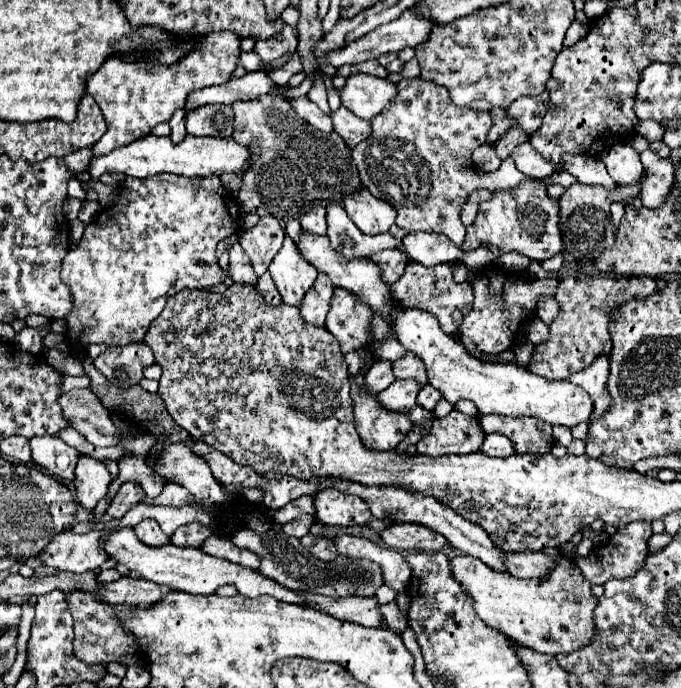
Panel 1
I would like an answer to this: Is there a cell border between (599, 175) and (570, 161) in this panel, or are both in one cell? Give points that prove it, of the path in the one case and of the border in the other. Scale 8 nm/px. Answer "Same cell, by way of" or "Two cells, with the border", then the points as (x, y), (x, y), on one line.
Same cell, by way of (579, 166)

